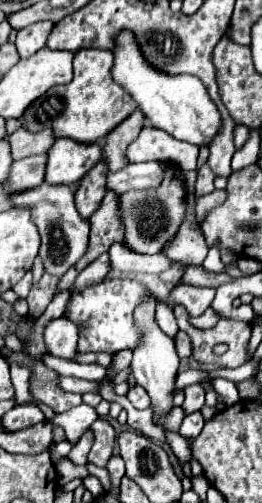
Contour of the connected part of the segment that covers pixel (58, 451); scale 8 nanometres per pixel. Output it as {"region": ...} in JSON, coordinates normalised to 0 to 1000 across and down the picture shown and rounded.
{"region":[[[256,873],[214,881],[214,885],[191,895],[195,913],[206,924],[214,924],[229,909],[256,907],[275,889],[279,885]]]}

